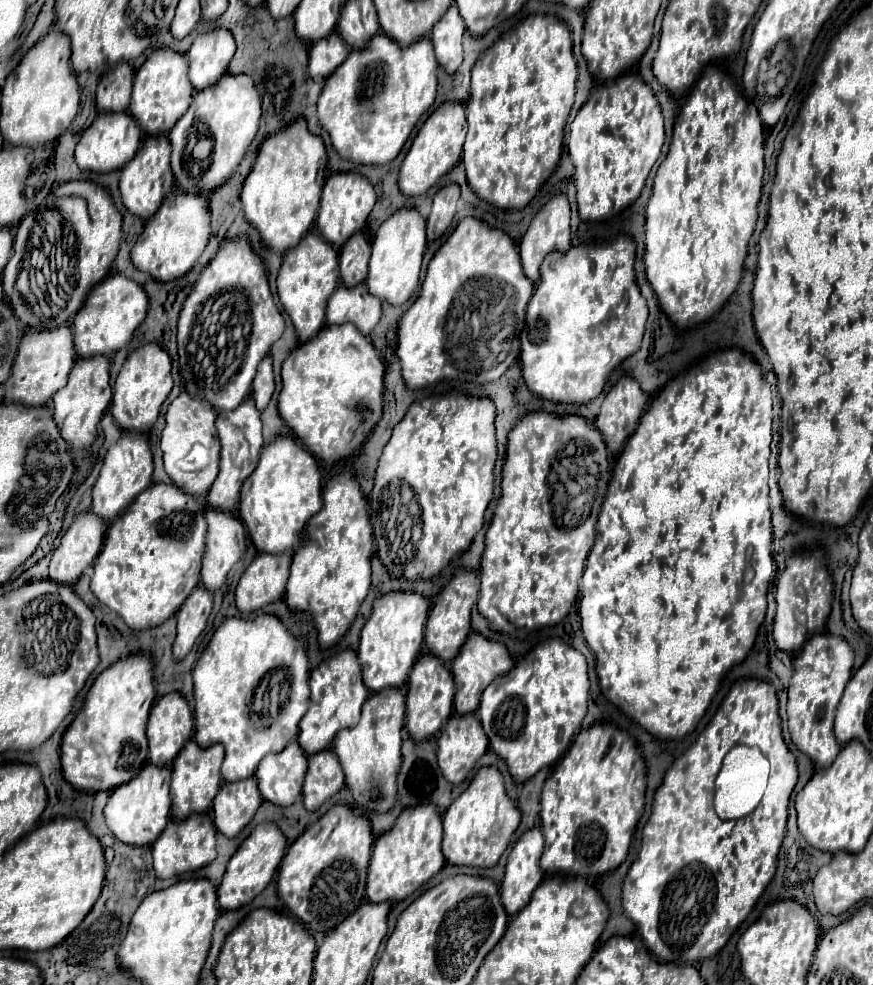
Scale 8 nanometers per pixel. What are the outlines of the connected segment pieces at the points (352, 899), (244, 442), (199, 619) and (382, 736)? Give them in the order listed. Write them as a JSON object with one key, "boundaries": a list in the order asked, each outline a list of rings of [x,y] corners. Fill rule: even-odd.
{"boundaries":[[[[342,802],[306,828],[290,844],[278,870],[278,894],[290,914],[312,932],[328,932],[350,916],[364,902],[372,842],[370,820]]],[[[248,396],[236,410],[230,410],[230,412],[222,410],[222,412],[218,412],[216,430],[218,430],[218,440],[220,440],[220,472],[218,472],[218,478],[214,480],[214,484],[212,484],[210,492],[208,492],[208,502],[214,508],[234,510],[236,504],[238,504],[242,482],[256,468],[258,454],[260,454],[260,450],[264,446],[260,412],[254,406],[252,396]]],[[[198,584],[198,588],[186,598],[186,602],[176,612],[178,634],[174,640],[174,658],[182,660],[194,646],[196,638],[202,634],[206,620],[212,612],[212,592]]],[[[386,688],[374,692],[362,706],[362,718],[354,728],[340,730],[334,738],[332,748],[340,758],[346,774],[346,786],[352,790],[358,810],[366,808],[372,812],[386,812],[394,806],[396,798],[396,774],[402,764],[402,726],[404,726],[406,696],[400,688]]]]}

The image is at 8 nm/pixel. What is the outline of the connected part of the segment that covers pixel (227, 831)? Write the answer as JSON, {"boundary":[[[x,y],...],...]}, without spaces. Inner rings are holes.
{"boundary":[[[254,778],[224,782],[214,798],[214,824],[218,832],[234,838],[256,814],[262,796]]]}

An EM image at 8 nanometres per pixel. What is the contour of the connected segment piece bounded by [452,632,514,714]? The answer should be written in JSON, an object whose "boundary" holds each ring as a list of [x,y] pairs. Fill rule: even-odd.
{"boundary":[[[472,632],[466,642],[462,644],[460,652],[452,660],[452,674],[454,674],[454,684],[456,684],[456,696],[454,696],[454,710],[458,714],[470,714],[478,710],[478,702],[482,696],[482,690],[498,676],[506,674],[514,666],[514,660],[508,652],[508,648],[502,642],[494,642],[484,638],[480,632]]]}

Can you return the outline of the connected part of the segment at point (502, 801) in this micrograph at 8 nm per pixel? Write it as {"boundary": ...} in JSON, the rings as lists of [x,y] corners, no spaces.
{"boundary":[[[484,766],[476,772],[468,788],[444,812],[442,852],[448,864],[464,864],[474,868],[492,868],[504,854],[510,836],[520,824],[520,810],[506,794],[504,778],[498,768]]]}

